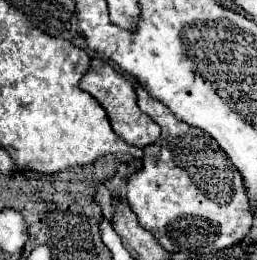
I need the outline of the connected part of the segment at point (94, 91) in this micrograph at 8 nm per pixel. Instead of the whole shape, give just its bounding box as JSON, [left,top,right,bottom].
[79,59,161,149]

